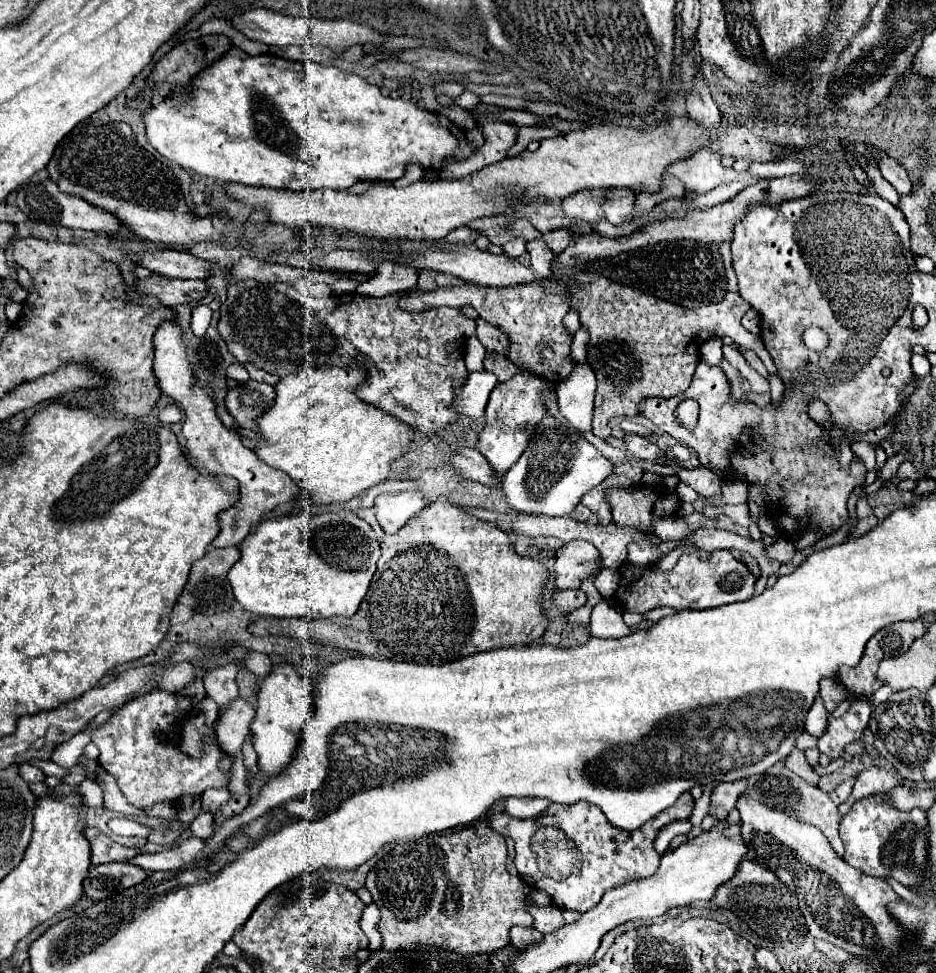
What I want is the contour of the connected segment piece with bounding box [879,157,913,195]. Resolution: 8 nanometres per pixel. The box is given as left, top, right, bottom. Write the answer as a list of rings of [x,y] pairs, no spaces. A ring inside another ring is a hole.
[[[881,157],[881,175],[897,189],[899,195],[909,195],[913,191],[913,183],[909,181],[907,171],[893,159],[889,157]]]

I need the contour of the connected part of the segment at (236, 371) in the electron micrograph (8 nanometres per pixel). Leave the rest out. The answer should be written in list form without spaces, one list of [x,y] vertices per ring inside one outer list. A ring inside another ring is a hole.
[[[233,363],[231,367],[227,367],[227,369],[225,369],[225,375],[227,375],[227,379],[235,379],[235,381],[247,381],[247,379],[249,379],[249,375],[247,375],[247,371],[243,369],[241,363]]]

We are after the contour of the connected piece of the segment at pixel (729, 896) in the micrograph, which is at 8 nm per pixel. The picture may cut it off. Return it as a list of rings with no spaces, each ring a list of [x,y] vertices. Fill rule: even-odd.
[[[743,859],[733,879],[715,891],[713,901],[717,907],[725,907],[745,921],[749,929],[765,941],[763,945],[767,945],[767,949],[771,947],[777,957],[809,955],[815,949],[815,939],[809,935],[805,919],[801,919],[801,911],[797,907],[797,899],[793,899],[793,893],[781,885],[771,871],[765,871],[749,859]]]

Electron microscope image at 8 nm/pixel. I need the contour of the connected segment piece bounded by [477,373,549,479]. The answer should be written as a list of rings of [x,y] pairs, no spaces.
[[[517,373],[513,379],[499,383],[493,389],[485,409],[485,427],[479,433],[477,451],[489,461],[497,479],[501,479],[509,471],[509,467],[517,463],[517,459],[521,457],[521,453],[525,451],[531,439],[529,431],[533,431],[535,425],[547,415],[545,405],[541,403],[541,397],[539,397],[543,389],[549,389],[547,381],[535,375],[527,377],[523,373]]]

